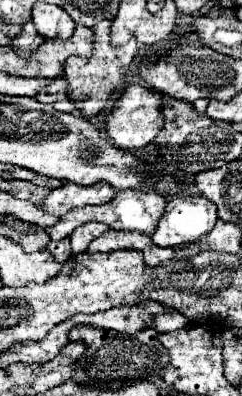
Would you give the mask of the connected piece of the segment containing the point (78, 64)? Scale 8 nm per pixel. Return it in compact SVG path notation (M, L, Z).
M102 20L94 26L96 42L94 42L94 54L92 58L68 58L64 64L64 74L68 82L68 96L72 98L76 110L82 114L82 118L94 118L100 112L104 112L108 106L106 102L112 98L114 92L120 92L124 88L124 78L130 70L132 60L137 57L138 45L135 38L128 43L112 48L110 44L110 26L112 21Z

